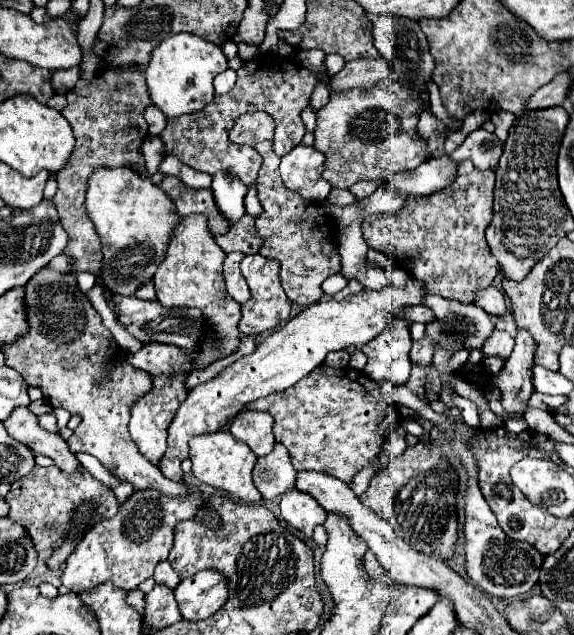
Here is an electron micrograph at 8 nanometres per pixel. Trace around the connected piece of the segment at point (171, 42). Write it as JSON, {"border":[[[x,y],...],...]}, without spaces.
{"border":[[[181,32],[175,34],[167,40],[163,40],[151,54],[151,60],[145,68],[145,82],[147,82],[147,92],[151,102],[161,108],[161,112],[167,118],[183,116],[183,114],[193,114],[201,108],[205,108],[213,96],[213,78],[229,68],[225,54],[221,52],[219,46],[189,34]]]}

